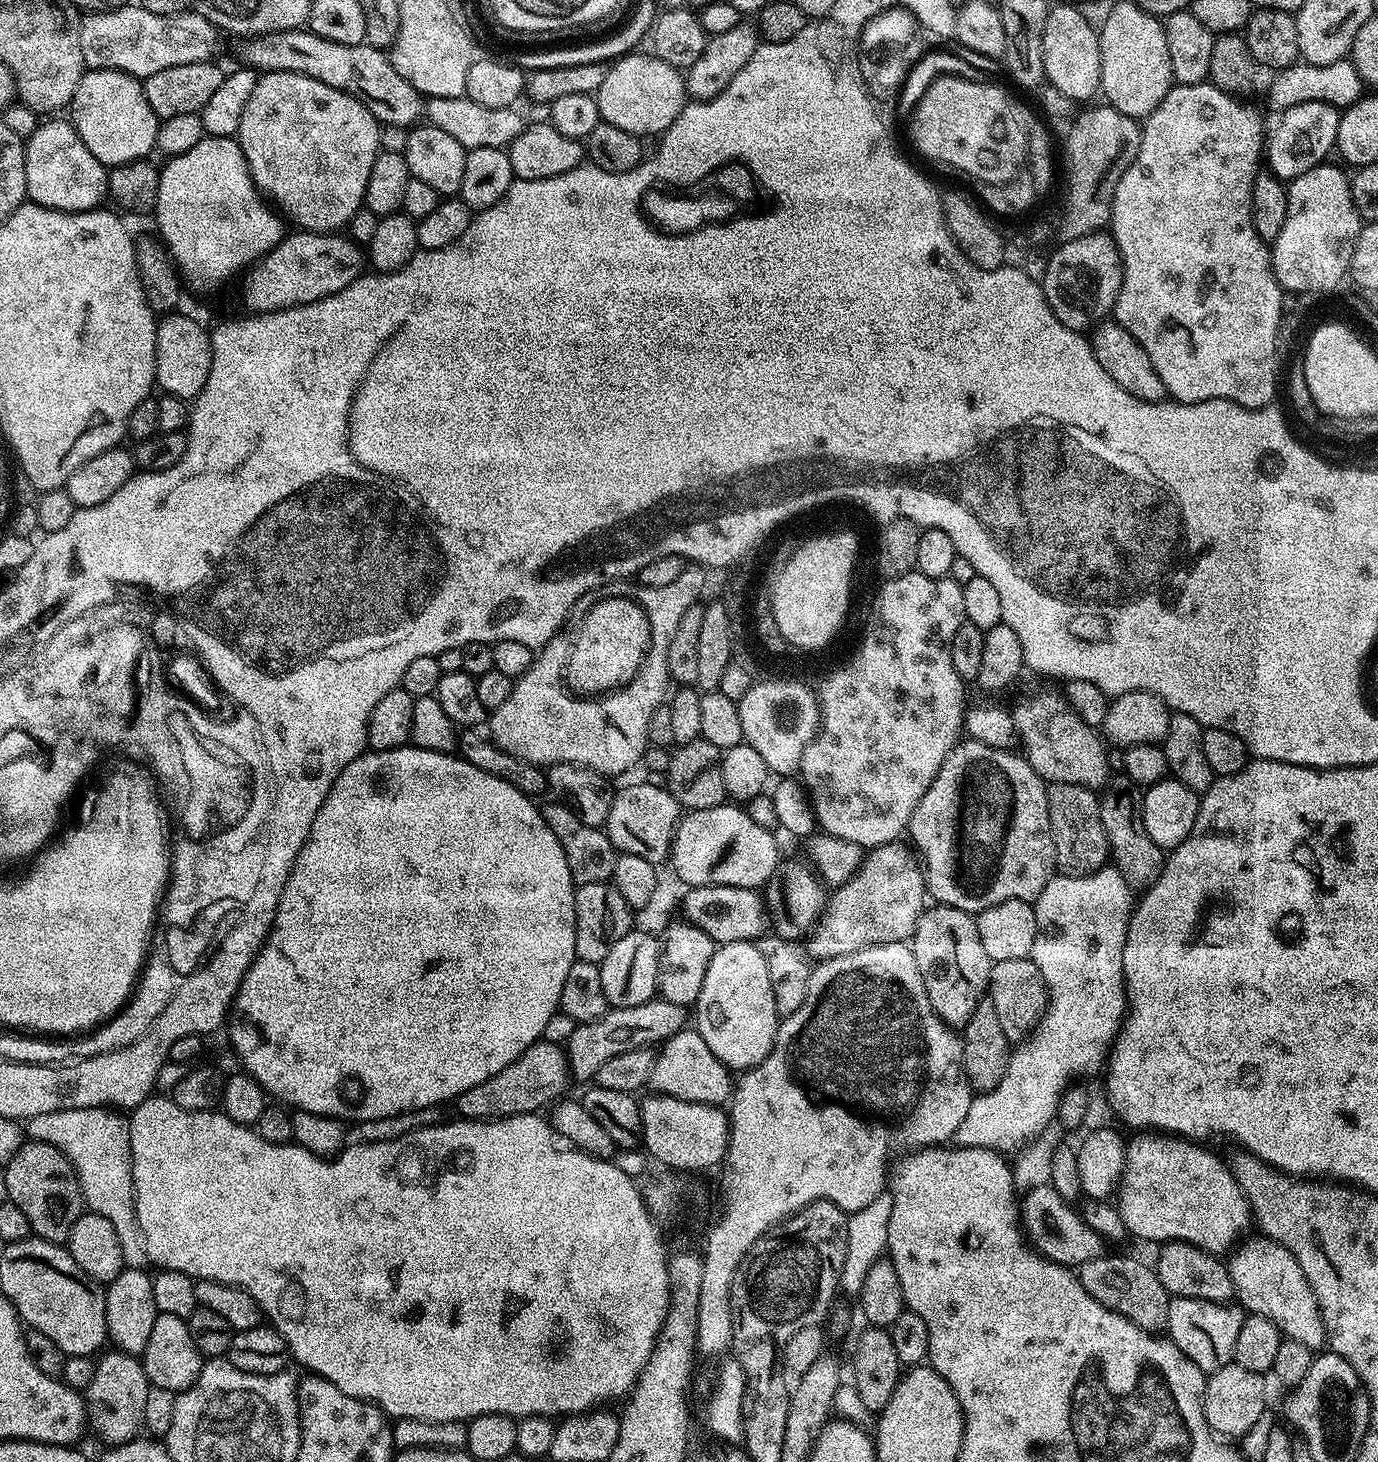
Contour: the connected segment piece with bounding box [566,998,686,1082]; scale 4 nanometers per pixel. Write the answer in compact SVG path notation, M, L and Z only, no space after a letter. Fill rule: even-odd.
M653 998L642 1002L642 1006L609 1007L602 1018L577 1024L566 1045L566 1063L571 1079L595 1081L598 1069L602 1067L602 1062L606 1062L606 1058L614 1058L614 1054L626 1054L626 1050L657 1045L685 1031L684 1015L686 1009L682 1006Z

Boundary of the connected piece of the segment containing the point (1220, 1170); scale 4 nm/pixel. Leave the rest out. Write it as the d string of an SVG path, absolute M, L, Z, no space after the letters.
M1142 1134L1138 1140L1129 1139L1124 1153L1124 1178L1118 1188L1118 1209L1121 1214L1122 1222L1125 1223L1127 1231L1137 1236L1140 1240L1160 1240L1159 1242L1179 1242L1181 1244L1193 1244L1195 1248L1200 1248L1203 1252L1213 1254L1224 1254L1233 1247L1232 1243L1239 1238L1247 1226L1248 1220L1252 1216L1252 1208L1248 1204L1248 1199L1243 1190L1238 1186L1238 1182L1232 1176L1232 1169L1227 1163L1223 1164L1212 1152L1207 1152L1204 1146L1196 1142L1187 1142L1182 1138L1167 1138L1162 1134Z

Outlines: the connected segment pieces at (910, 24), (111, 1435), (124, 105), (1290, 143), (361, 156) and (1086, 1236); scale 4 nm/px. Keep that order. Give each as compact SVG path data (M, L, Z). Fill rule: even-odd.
M890 4L882 10L872 12L870 20L860 28L860 36L856 36L858 50L858 66L862 66L863 84L870 86L870 92L888 96L899 101L900 87L904 79L912 72L912 67L921 63L918 58L918 32L920 32L920 16L915 8L908 4Z
M105 1351L95 1361L94 1378L90 1378L86 1389L86 1404L90 1409L90 1420L100 1431L105 1445L115 1446L133 1439L148 1412L150 1385L144 1373L143 1363L129 1352Z
M94 68L85 71L84 77L78 82L78 90L74 90L71 112L70 122L76 127L82 142L86 142L86 150L90 150L90 154L94 154L94 158L98 158L105 166L125 164L147 157L148 151L156 148L158 117L154 110L150 110L150 102L146 102L143 83L128 72L119 72L113 68Z
M1302 102L1302 106L1290 106L1279 113L1280 121L1271 125L1266 136L1266 168L1281 182L1291 182L1306 170L1325 163L1336 146L1341 109L1326 102Z
M266 72L257 79L254 91L250 94L250 99L246 101L246 110L242 110L242 122L238 126L235 139L240 142L240 149L248 163L252 181L285 217L288 215L296 223L295 227L297 229L306 232L332 234L347 226L354 218L356 211L364 207L366 182L370 182L370 170L374 167L374 158L382 151L380 147L381 127L380 121L374 118L374 114L370 114L370 110L366 110L366 106L362 102L358 102L342 90L334 90L334 86L326 86L326 82L303 76L297 72Z
M1048 1182L1030 1189L1025 1196L1023 1193L1018 1216L1031 1247L1045 1260L1053 1260L1054 1263L1065 1266L1078 1266L1092 1256L1101 1255L1101 1237L1085 1223L1081 1213L1077 1209L1075 1212L1072 1208L1075 1207L1065 1202L1058 1194L1058 1190L1054 1190Z

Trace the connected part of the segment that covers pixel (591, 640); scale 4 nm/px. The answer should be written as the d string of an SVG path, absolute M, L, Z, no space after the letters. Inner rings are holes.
M613 594L583 613L576 644L569 651L566 683L576 694L607 694L632 680L648 652L650 624L635 599Z

